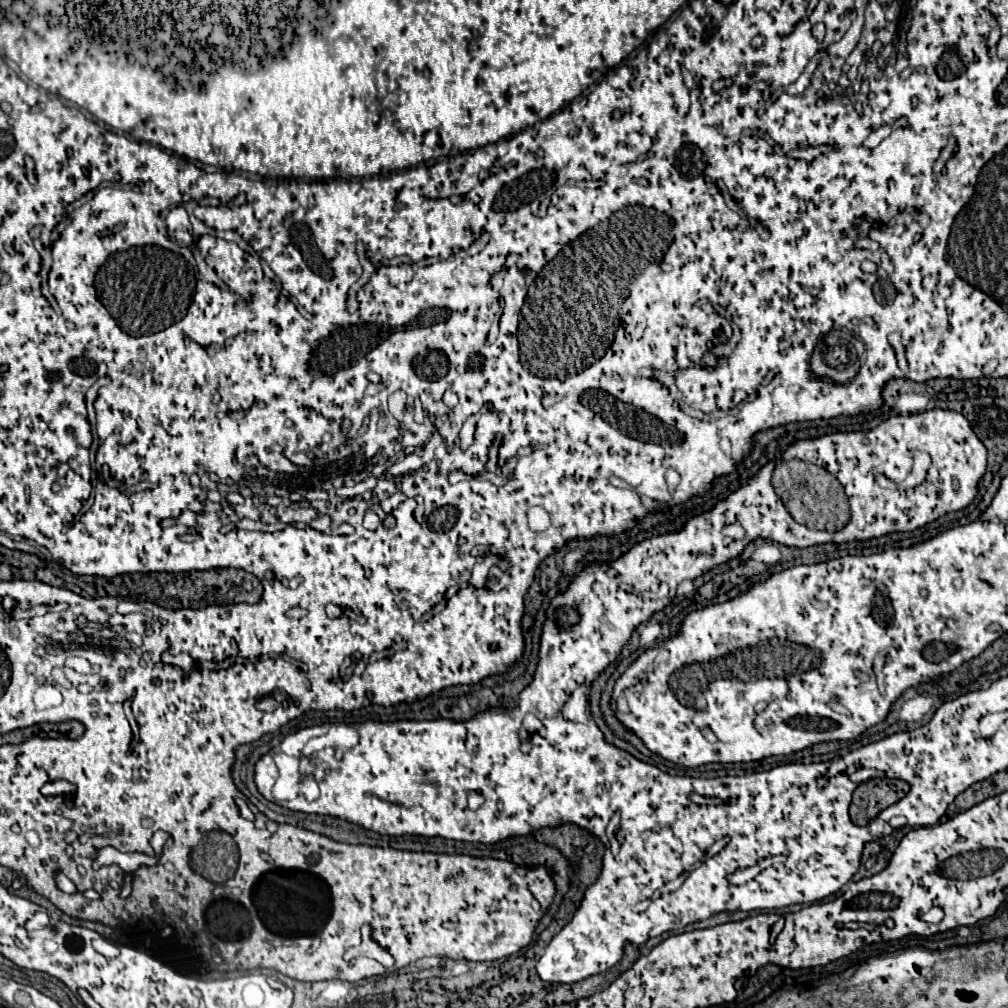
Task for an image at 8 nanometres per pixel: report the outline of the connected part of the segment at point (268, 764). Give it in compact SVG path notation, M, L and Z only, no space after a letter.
M264 754L254 764L254 782L256 782L256 788L270 802L276 802L276 800L272 800L272 792L270 790L272 790L272 786L274 786L278 776L280 776L280 772L278 772L278 768L276 768L276 764L274 764L270 754Z

